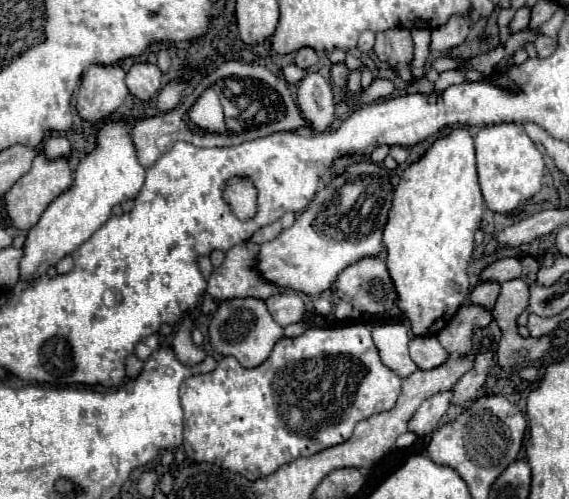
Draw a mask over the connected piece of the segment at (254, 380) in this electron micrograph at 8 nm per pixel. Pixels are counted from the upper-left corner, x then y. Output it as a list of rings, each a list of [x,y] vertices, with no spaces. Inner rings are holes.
[[[366,325],[308,329],[300,337],[280,339],[274,345],[272,355],[254,369],[242,367],[234,357],[222,357],[214,371],[188,377],[180,385],[184,451],[194,461],[216,463],[218,467],[236,471],[246,479],[268,477],[292,459],[314,455],[350,439],[358,421],[396,405],[400,383],[402,379],[380,361]]]

